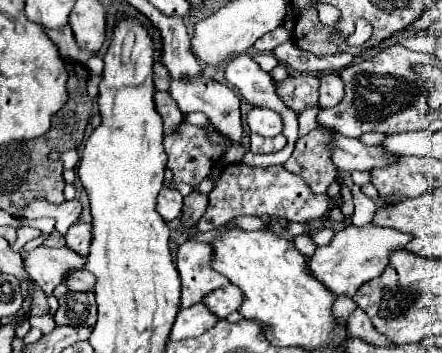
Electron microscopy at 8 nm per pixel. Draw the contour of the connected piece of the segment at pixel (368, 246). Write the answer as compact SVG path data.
M373 223L363 225L363 227L347 225L345 229L335 233L335 237L329 245L317 247L313 257L309 257L309 273L313 277L317 277L317 281L321 281L333 295L353 297L355 291L363 283L367 283L383 273L383 269L389 263L389 253L403 249L409 241L411 241L411 235L395 231L395 229L377 227Z

